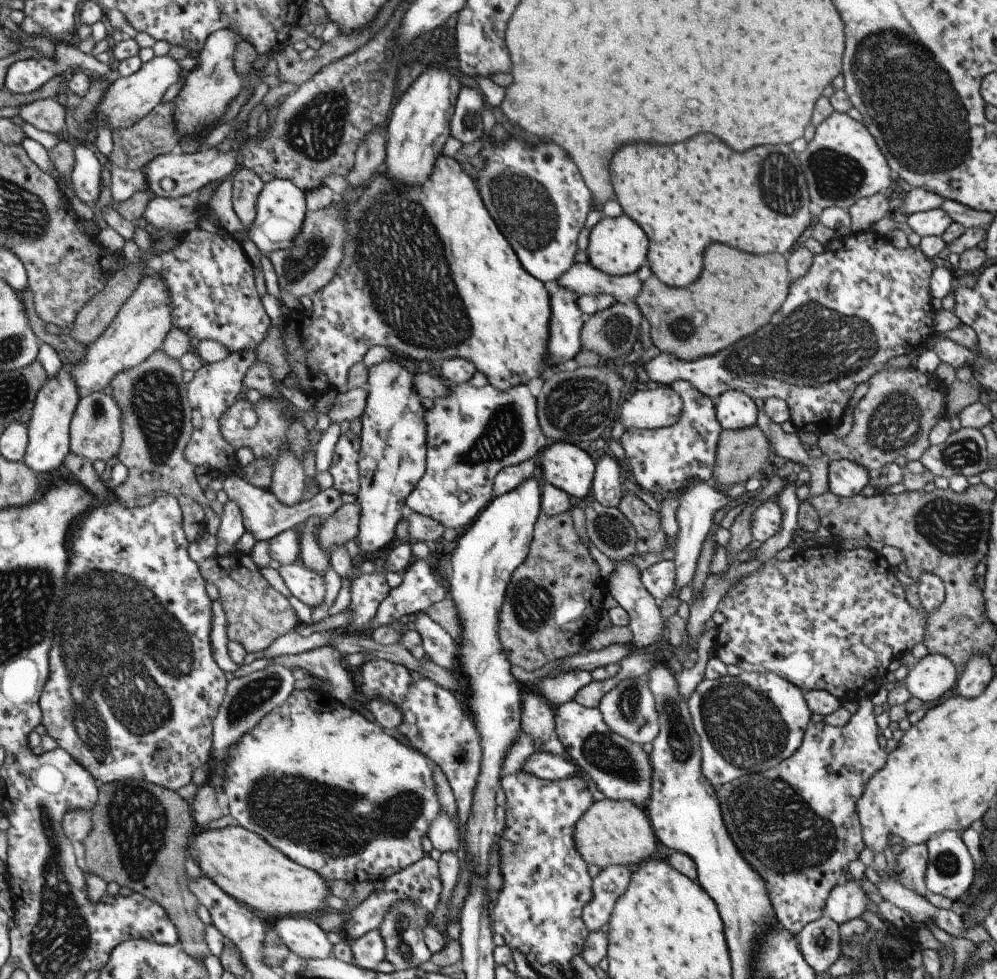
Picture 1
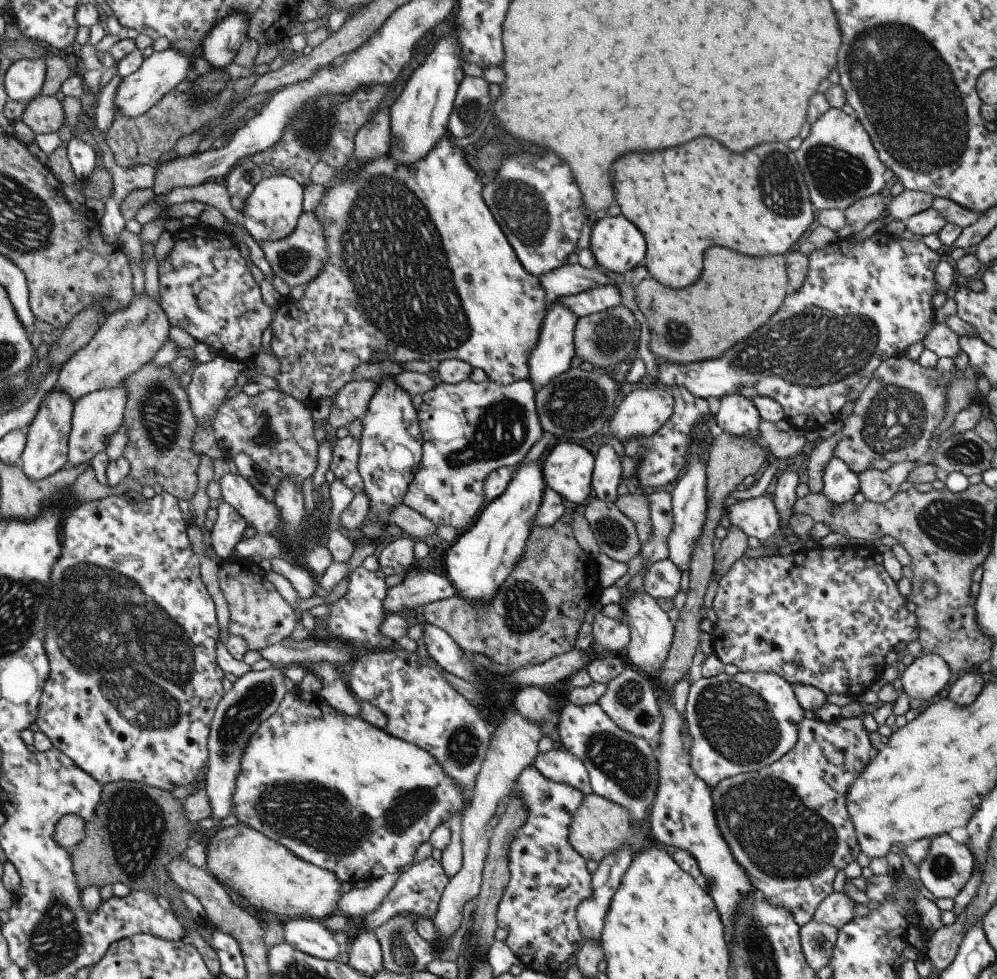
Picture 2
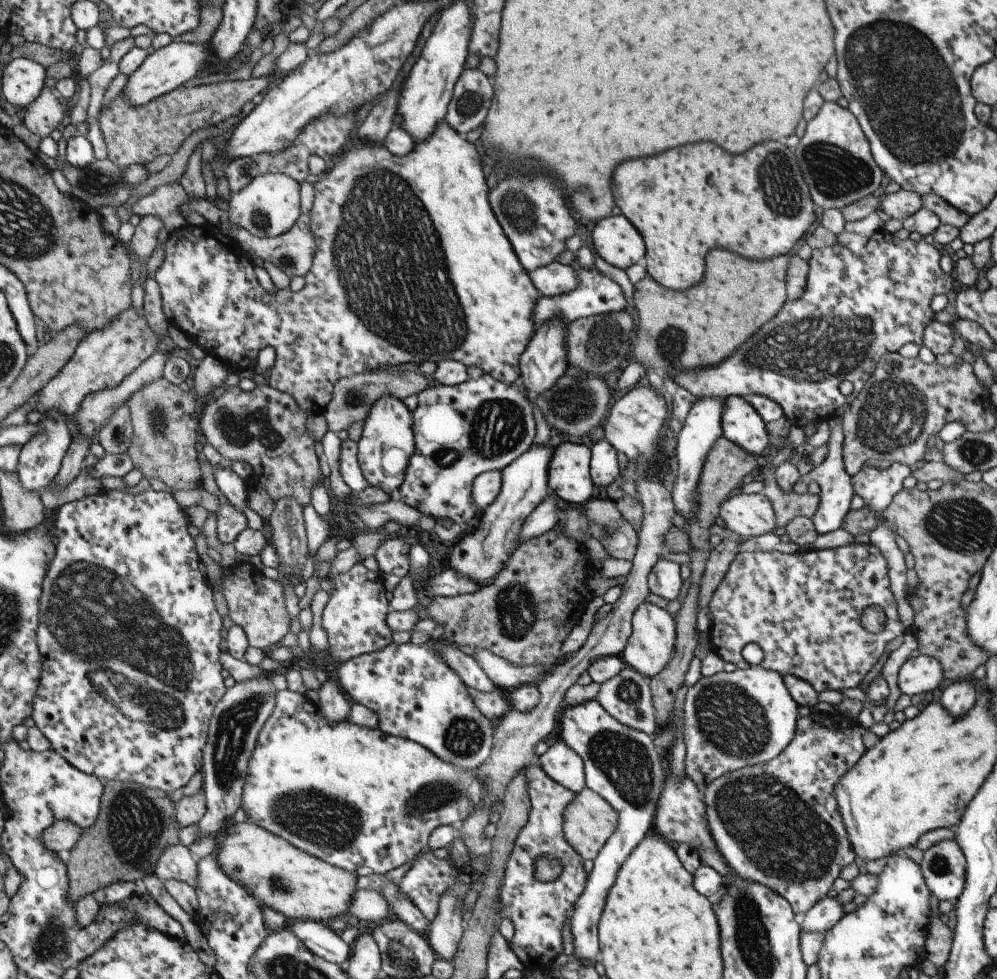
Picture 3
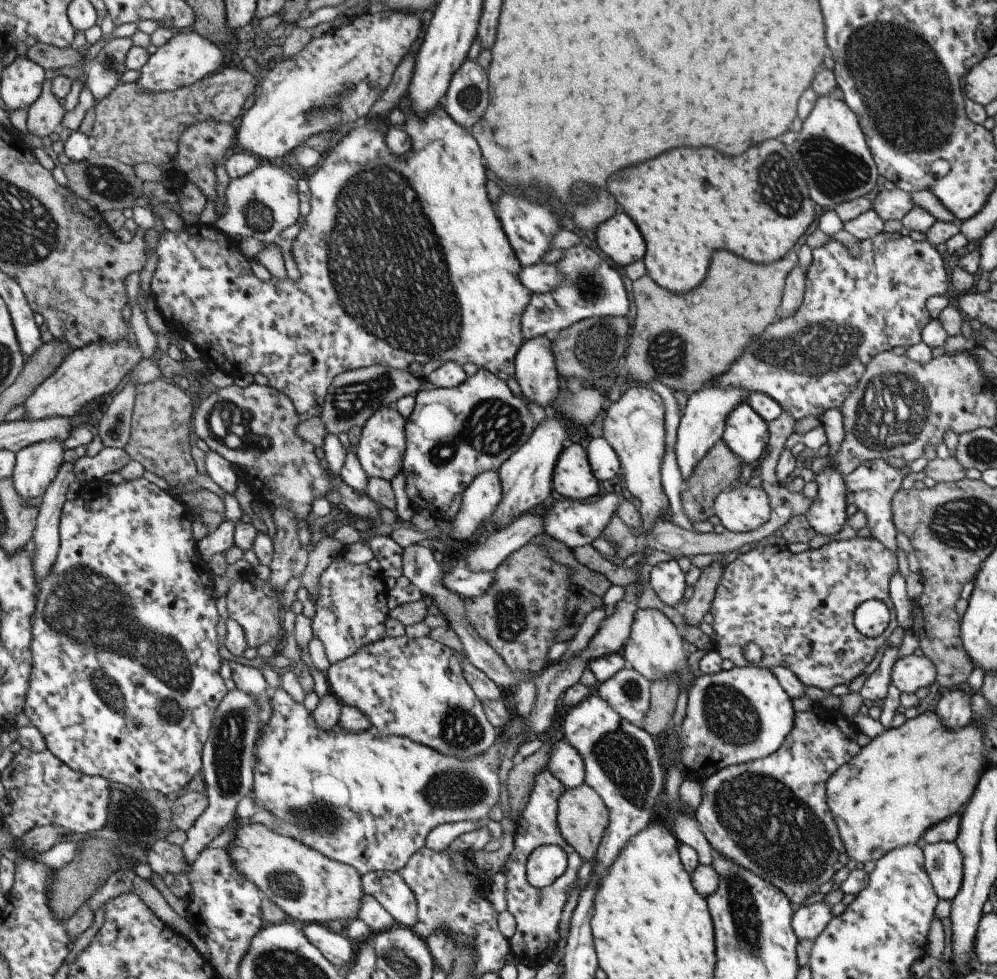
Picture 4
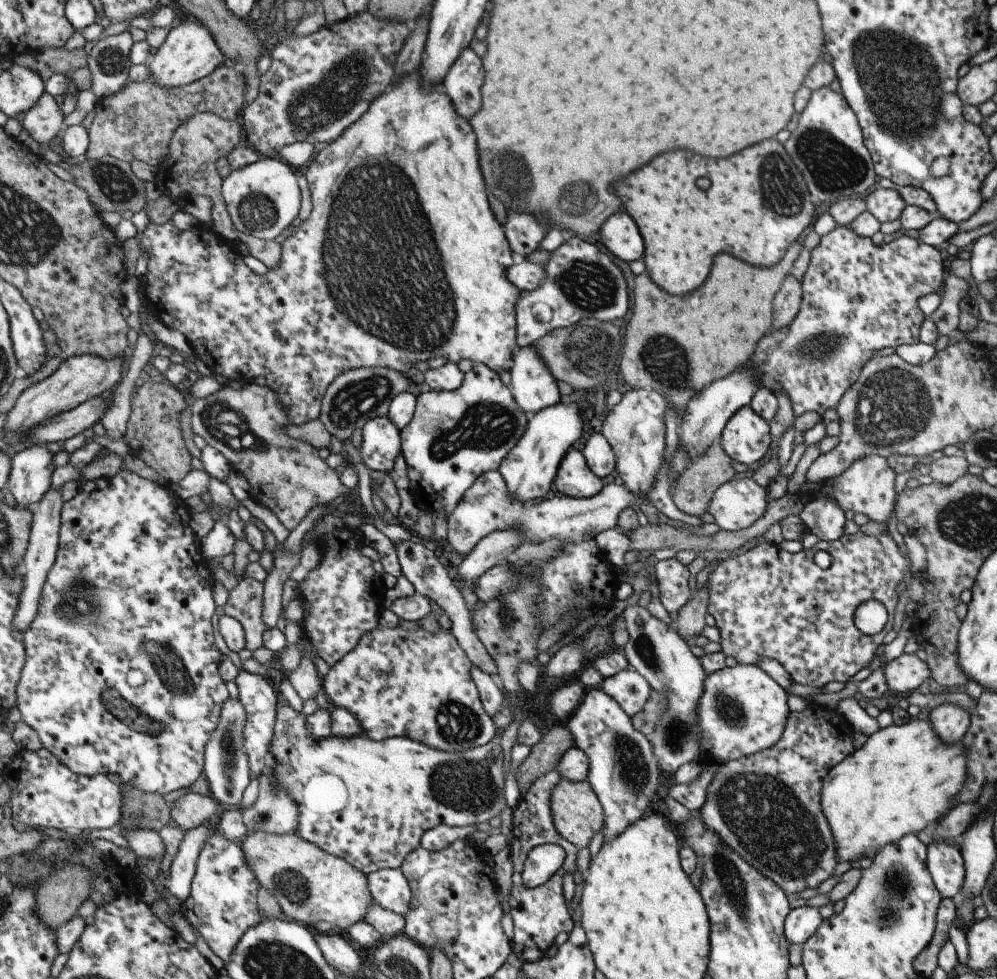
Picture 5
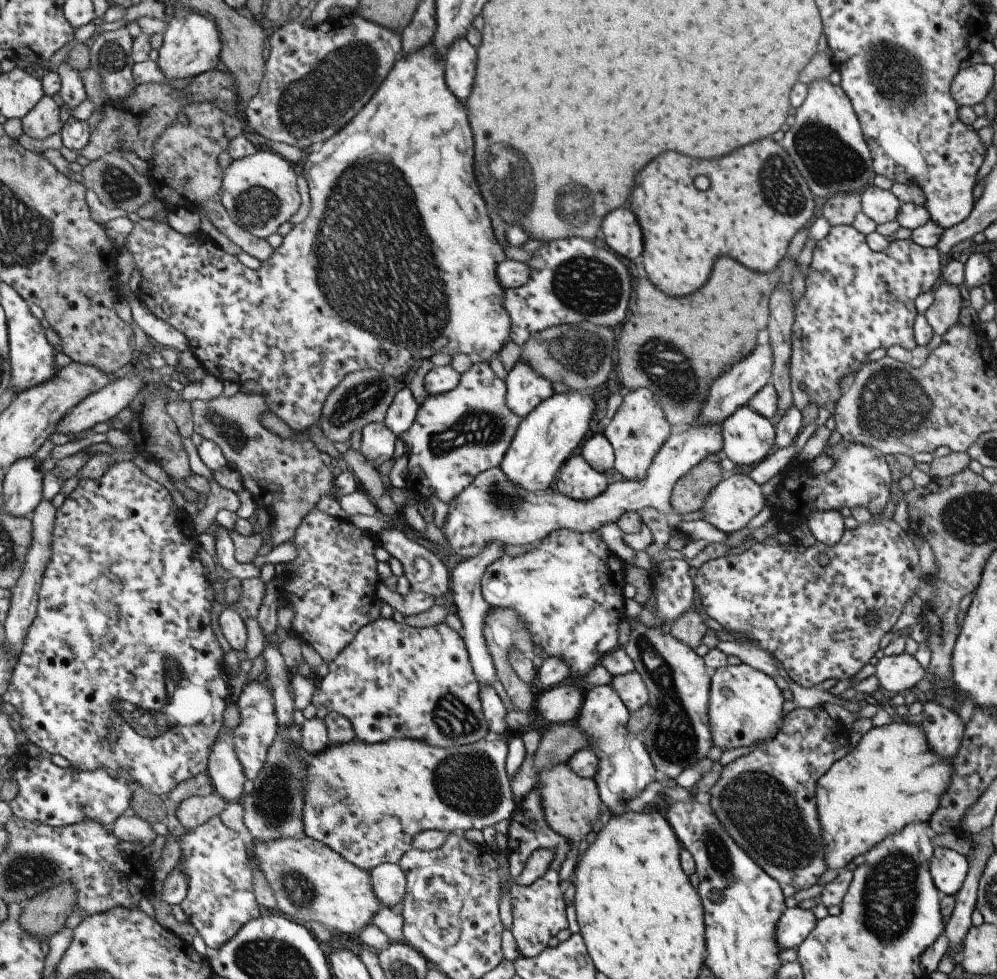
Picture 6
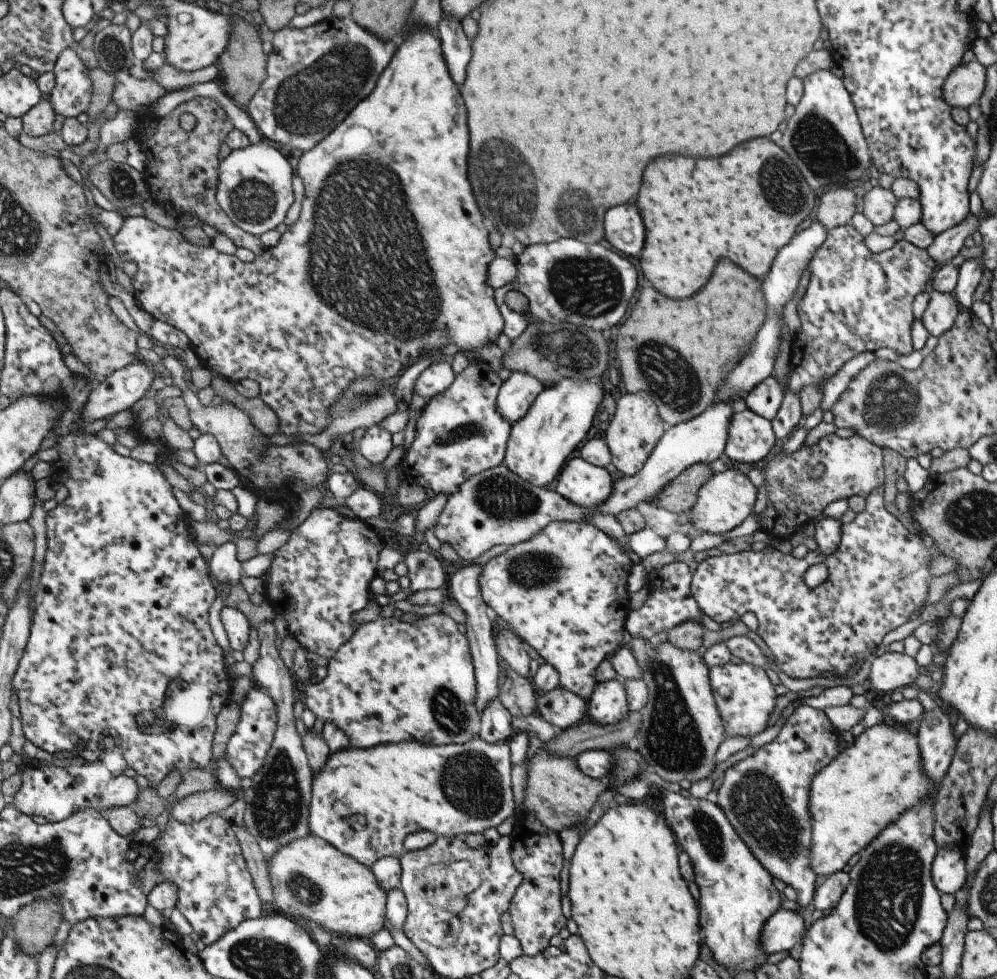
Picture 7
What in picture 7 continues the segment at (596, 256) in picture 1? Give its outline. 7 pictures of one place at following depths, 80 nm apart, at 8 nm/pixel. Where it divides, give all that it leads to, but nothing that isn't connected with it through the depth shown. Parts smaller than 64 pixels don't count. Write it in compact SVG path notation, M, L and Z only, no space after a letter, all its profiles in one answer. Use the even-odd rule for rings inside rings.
M633 202L613 206L603 216L604 240L625 257L637 258L643 248L645 226Z

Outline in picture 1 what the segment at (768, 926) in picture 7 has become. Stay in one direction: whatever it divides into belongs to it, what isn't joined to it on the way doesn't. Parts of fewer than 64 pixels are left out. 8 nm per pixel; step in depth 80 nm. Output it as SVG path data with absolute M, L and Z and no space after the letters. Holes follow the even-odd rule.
M847 877L845 882L837 883L829 892L823 914L839 924L861 916L868 900L859 881Z

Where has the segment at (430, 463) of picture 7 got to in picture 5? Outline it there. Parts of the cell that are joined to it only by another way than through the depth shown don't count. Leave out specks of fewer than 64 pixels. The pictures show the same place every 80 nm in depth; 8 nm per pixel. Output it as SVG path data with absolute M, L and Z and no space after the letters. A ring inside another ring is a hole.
M475 363L473 368L464 374L461 384L452 391L428 391L419 393L416 396L416 403L414 406L415 414L409 424L405 426L400 432L401 438L401 454L406 463L406 473L408 476L408 488L409 492L419 509L425 509L427 511L435 511L436 509L443 509L448 514L455 508L455 505L462 498L462 494L473 484L473 481L484 472L497 471L500 462L503 457L515 446L515 443L521 438L525 425L529 419L529 414L525 414L513 400L512 394L508 386L503 385L503 382L499 379L499 375L493 372L490 368L487 368L484 364Z

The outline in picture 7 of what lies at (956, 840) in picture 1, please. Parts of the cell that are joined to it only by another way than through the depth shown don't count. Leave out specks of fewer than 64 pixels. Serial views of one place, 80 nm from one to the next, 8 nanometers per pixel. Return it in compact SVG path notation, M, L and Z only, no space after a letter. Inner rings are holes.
M939 848L930 864L932 884L940 894L955 894L965 884L964 858L958 852Z

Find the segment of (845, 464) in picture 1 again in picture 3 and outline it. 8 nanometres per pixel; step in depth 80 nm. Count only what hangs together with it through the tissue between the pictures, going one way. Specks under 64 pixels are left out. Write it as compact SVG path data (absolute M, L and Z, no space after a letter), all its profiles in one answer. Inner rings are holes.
M833 416L827 420L827 424L830 428L828 436L827 454L825 460L819 464L819 466L813 467L806 475L804 480L814 480L819 487L818 492L818 507L811 520L817 534L823 534L824 532L831 532L840 528L843 516L846 516L846 512L849 510L849 500L854 495L853 487L851 484L850 474L844 469L843 461L841 460L841 445L842 445L842 426L840 425L840 419L838 416Z

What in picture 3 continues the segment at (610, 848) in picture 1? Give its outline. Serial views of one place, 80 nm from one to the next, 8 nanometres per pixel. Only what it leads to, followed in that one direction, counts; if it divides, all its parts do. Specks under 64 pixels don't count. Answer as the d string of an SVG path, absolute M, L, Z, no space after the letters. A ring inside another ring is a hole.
M583 787L566 806L563 815L562 833L569 846L582 859L593 860L606 840L613 834L618 823L615 809L611 808L596 792Z

